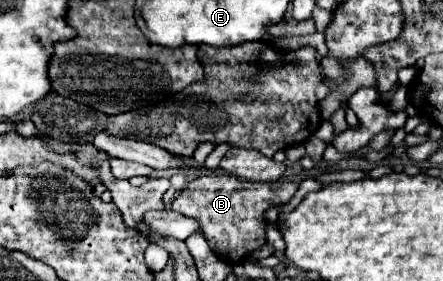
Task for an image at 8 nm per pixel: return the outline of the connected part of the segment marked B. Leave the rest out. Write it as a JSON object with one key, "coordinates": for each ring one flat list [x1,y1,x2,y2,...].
{"coordinates":[[204,175,186,185,182,193,172,201,172,209,188,215,200,223,212,251,230,265,238,265,250,259,250,253,266,243,264,235,264,211,278,203,288,203,298,185,288,179,274,183,254,183,236,179,234,175]]}

